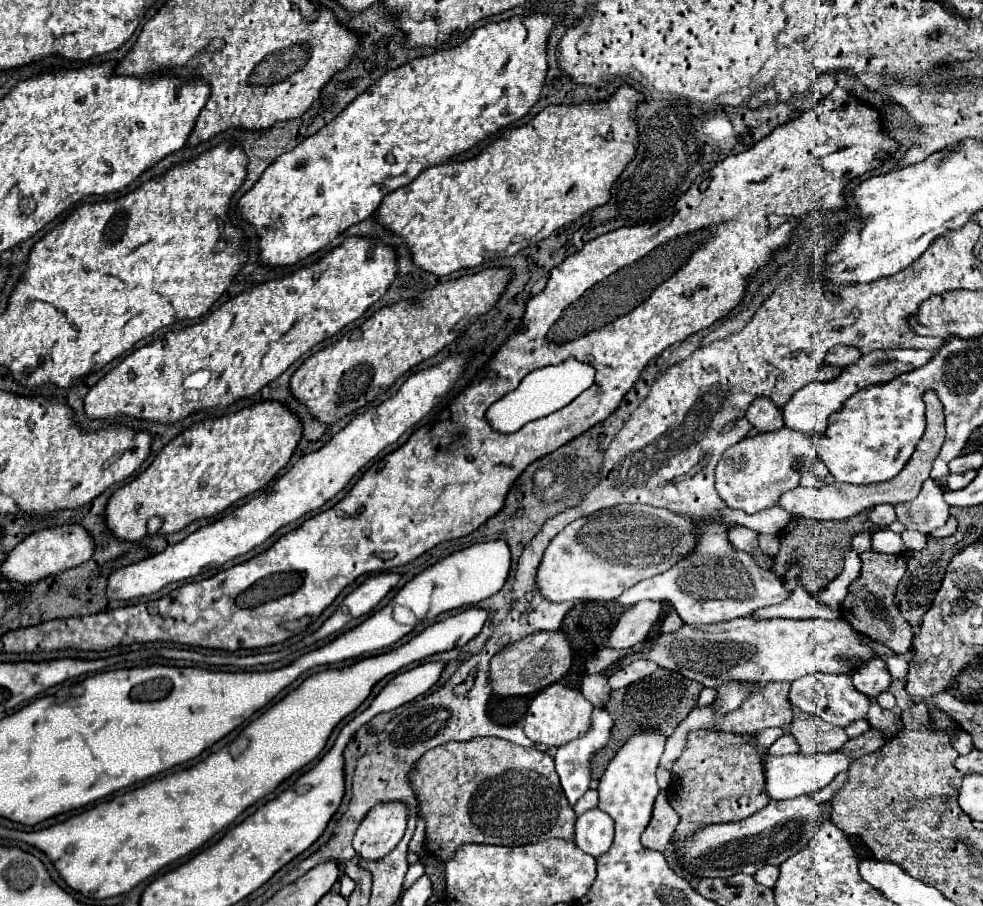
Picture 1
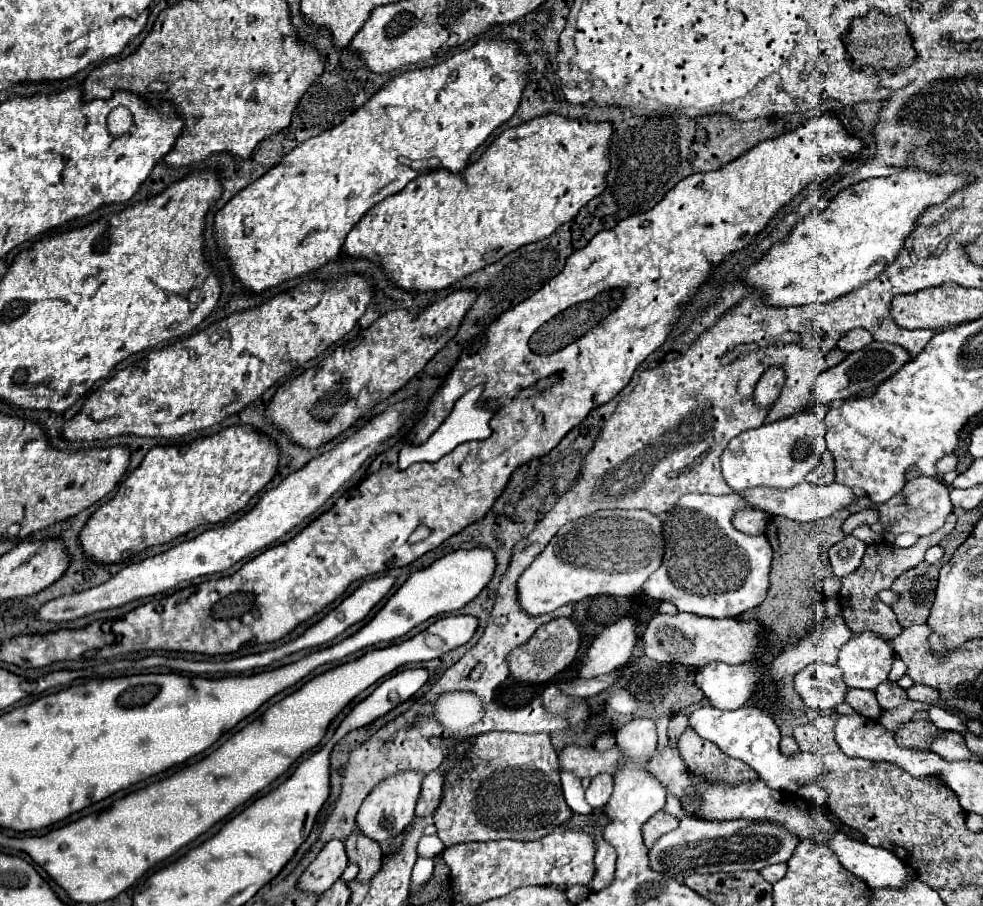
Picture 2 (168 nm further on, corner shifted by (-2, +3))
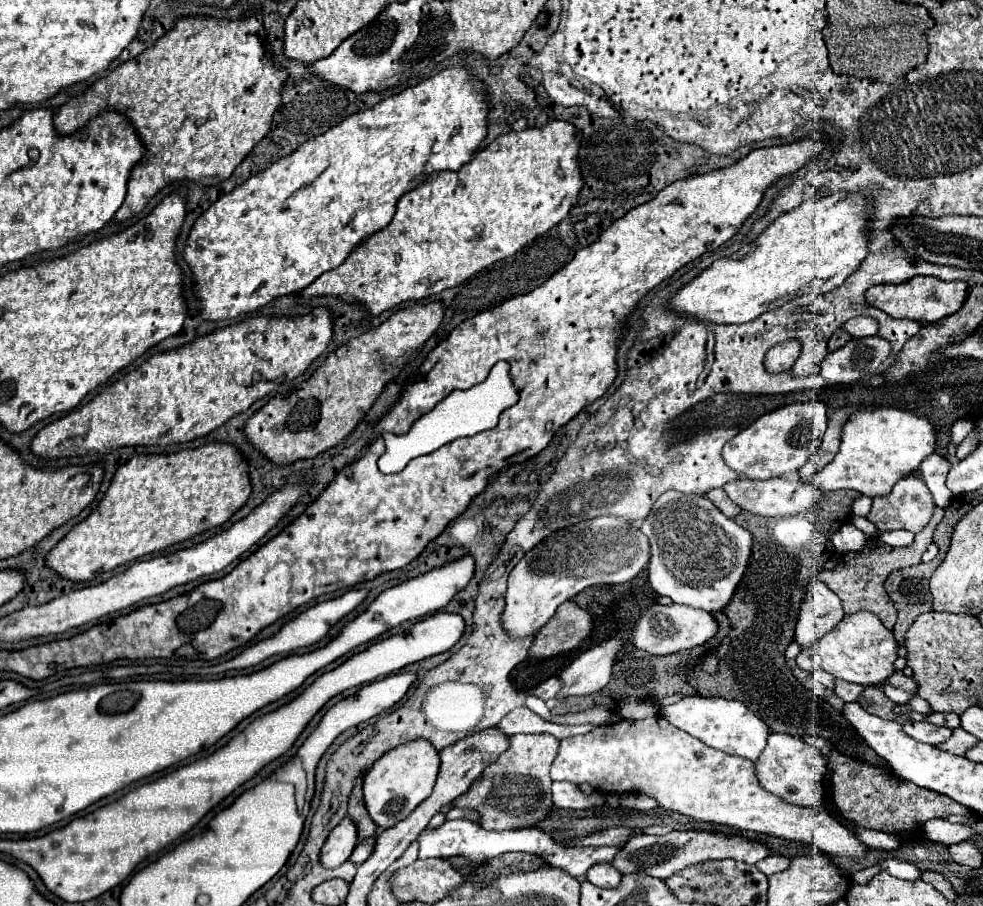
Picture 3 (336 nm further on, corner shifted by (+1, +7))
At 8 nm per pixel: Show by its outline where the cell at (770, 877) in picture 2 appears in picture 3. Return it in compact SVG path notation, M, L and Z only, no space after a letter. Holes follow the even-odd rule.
M769 855L769 857L765 857L763 861L757 863L757 869L763 871L769 877L769 875L775 875L779 871L785 871L789 867L789 863L791 861L787 857L783 857L783 855Z

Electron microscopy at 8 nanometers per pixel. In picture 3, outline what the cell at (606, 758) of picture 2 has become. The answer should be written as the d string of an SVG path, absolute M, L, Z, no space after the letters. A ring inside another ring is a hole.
M661 715L641 721L619 721L615 725L595 727L587 735L563 739L551 765L551 779L575 785L589 783L601 793L643 793L657 799L663 809L677 811L697 821L809 843L829 855L855 861L865 859L871 851L823 807L797 807L765 791L749 759L737 759L735 755L725 755L723 751L707 747L689 733L673 727Z

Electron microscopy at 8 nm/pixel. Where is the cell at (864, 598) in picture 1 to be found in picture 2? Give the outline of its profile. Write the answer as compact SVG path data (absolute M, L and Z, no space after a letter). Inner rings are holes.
M950 513L946 517L946 523L942 529L938 529L936 533L932 535L926 535L926 537L920 537L916 545L908 547L908 549L900 549L900 547L894 547L892 543L874 543L874 545L868 545L864 557L862 557L862 565L852 573L852 575L846 575L842 579L842 589L840 589L840 605L842 605L842 613L844 613L844 619L848 623L848 627L852 631L874 631L878 635L882 635L884 639L894 639L896 635L902 633L902 627L900 623L896 621L896 615L894 611L880 601L878 593L882 589L890 589L890 585L908 569L916 567L918 563L924 561L924 553L926 549L938 545L948 533L952 533L956 525L956 515Z

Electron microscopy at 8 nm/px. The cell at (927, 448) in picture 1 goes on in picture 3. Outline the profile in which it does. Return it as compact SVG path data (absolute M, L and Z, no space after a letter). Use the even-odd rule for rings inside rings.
M779 477L779 479L767 479L767 481L749 481L749 479L737 479L733 483L727 483L723 487L727 495L743 509L755 515L765 515L765 517L787 517L787 515L799 515L807 509L813 509L819 505L823 499L825 491L813 487L811 483L799 479L799 477Z

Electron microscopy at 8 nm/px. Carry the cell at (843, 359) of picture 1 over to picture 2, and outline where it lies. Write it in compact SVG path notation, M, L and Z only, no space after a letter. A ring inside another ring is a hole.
M852 329L852 331L848 331L840 337L838 347L846 353L852 353L852 351L858 351L858 349L866 347L872 341L874 341L874 337L866 329Z

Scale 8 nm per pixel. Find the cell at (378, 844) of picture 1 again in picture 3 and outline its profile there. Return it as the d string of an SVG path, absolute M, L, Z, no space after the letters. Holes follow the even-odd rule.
M417 739L395 747L395 751L385 753L365 775L363 779L363 797L369 817L379 829L389 829L401 819L405 819L421 801L431 795L435 777L439 771L439 753L433 745Z

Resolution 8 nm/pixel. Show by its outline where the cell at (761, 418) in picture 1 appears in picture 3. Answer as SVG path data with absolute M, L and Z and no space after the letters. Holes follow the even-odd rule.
M791 339L791 341L785 341L785 343L779 343L775 345L767 355L765 355L765 369L769 373L783 373L783 371L789 371L795 363L795 359L799 357L799 341Z

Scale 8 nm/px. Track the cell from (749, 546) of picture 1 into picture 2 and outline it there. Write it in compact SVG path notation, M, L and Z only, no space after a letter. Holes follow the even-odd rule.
M740 509L740 511L736 511L732 523L734 523L736 529L740 529L744 533L760 535L760 533L764 533L768 519L766 519L764 511L758 511L758 509Z

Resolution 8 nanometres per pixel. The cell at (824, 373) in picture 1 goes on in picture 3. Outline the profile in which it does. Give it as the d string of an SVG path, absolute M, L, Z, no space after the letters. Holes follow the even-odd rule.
M839 329L839 331L835 331L835 333L829 337L829 351L837 351L837 349L841 349L843 345L847 345L849 341L851 341L851 335Z

